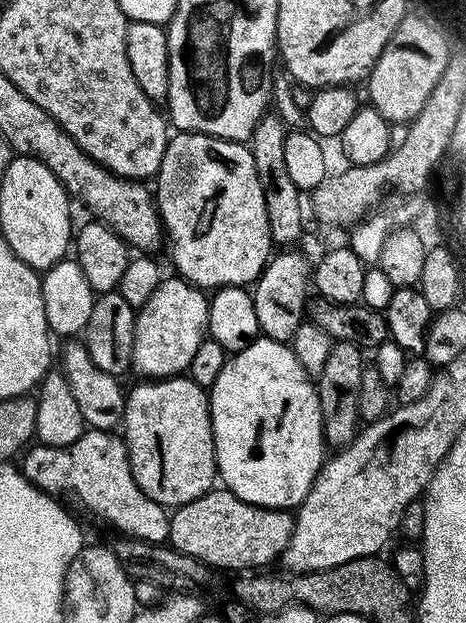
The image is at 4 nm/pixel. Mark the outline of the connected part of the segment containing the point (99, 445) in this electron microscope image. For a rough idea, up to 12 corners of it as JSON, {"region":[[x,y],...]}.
{"region":[[123,435],[37,443],[22,471],[72,491],[133,540],[162,544],[169,513],[138,486]]}

